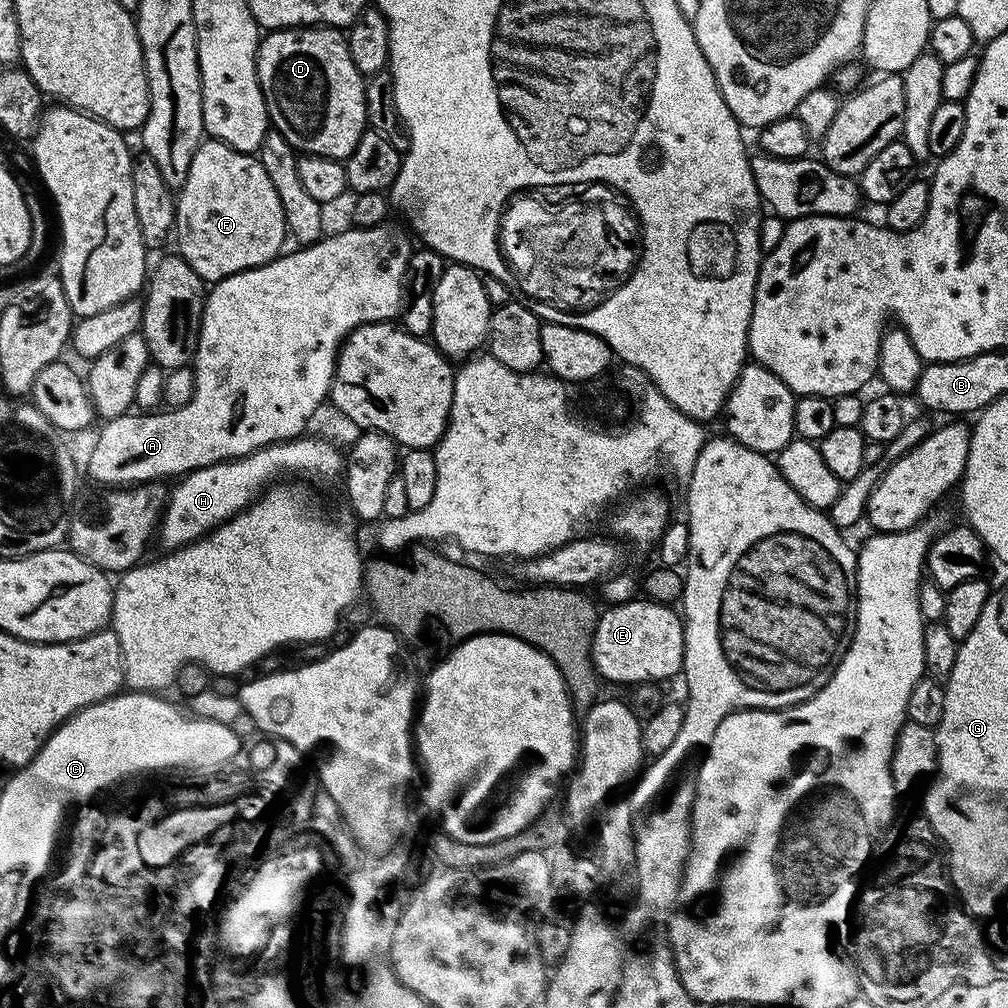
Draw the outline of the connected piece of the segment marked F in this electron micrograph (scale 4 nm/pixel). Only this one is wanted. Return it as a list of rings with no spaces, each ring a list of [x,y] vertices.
[[[205,139],[194,154],[194,162],[190,162],[190,174],[186,174],[186,182],[179,188],[175,202],[174,244],[176,240],[180,257],[190,262],[204,281],[224,280],[247,268],[261,268],[281,255],[280,247],[286,241],[282,202],[278,202],[278,190],[274,190],[255,155],[234,150],[220,140]]]

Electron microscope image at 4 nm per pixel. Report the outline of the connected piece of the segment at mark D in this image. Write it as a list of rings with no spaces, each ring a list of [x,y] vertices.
[[[309,26],[269,31],[256,51],[256,77],[264,95],[271,127],[280,132],[297,153],[341,162],[354,154],[368,128],[364,101],[366,80],[360,75],[358,66],[354,66],[354,58],[350,58],[348,42],[341,29]]]

